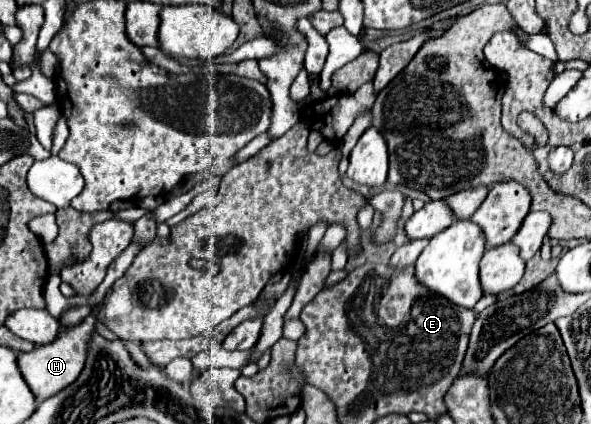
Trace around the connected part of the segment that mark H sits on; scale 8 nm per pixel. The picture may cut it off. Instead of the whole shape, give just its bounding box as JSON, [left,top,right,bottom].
[17,306,101,401]

